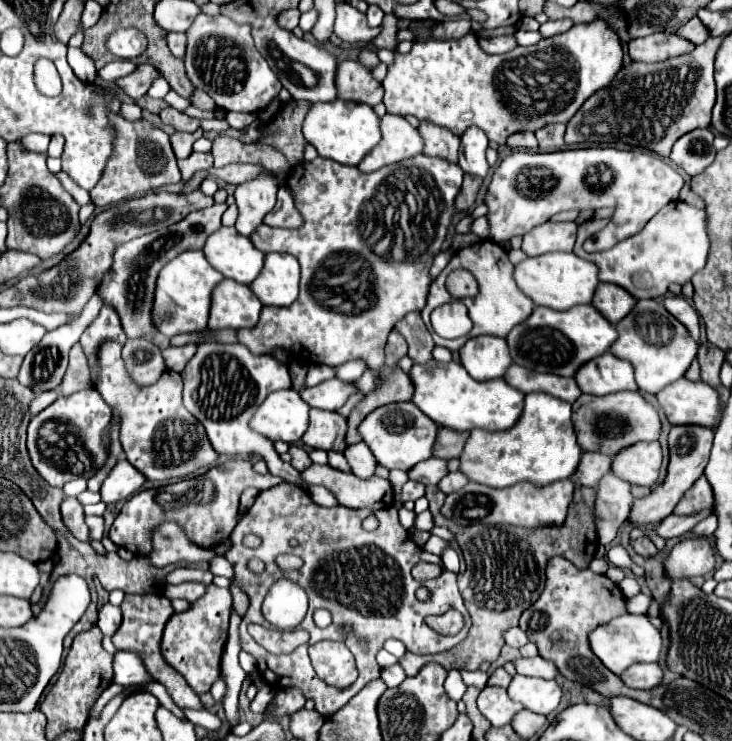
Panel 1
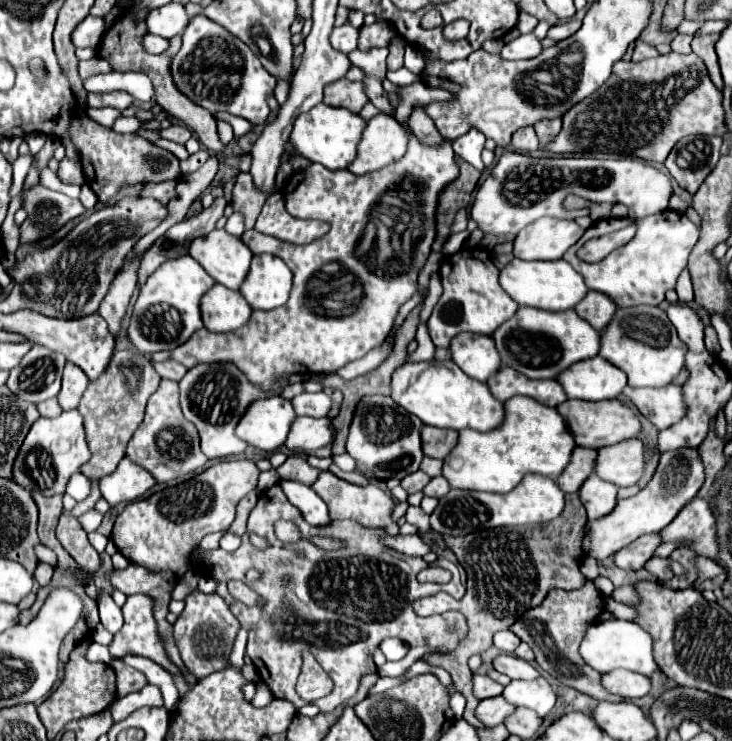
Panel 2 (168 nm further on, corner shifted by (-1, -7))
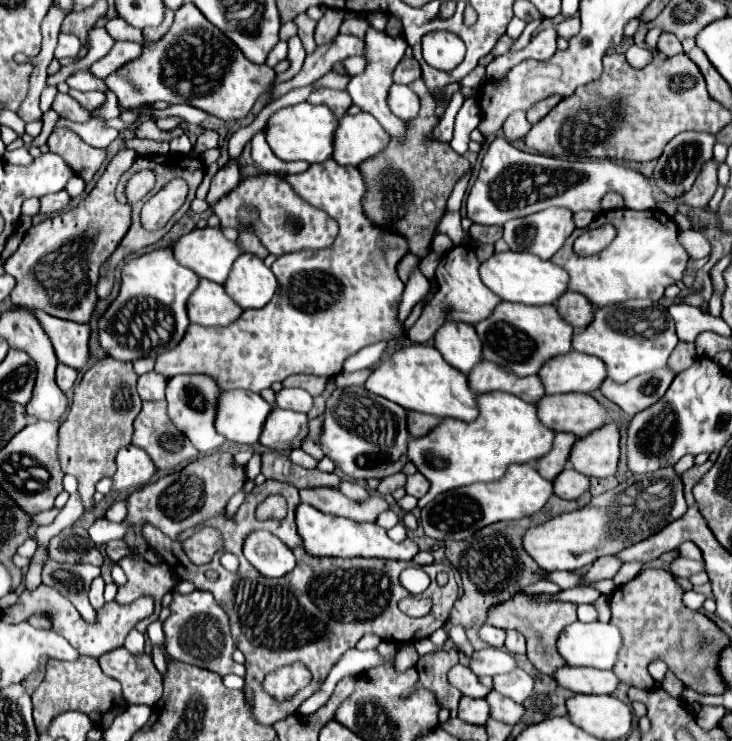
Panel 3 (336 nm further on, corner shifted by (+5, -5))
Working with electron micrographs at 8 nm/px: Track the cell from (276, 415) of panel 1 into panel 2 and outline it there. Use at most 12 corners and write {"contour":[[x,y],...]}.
{"contour":[[280,396],[254,400],[236,436],[258,450],[284,444],[296,412]]}

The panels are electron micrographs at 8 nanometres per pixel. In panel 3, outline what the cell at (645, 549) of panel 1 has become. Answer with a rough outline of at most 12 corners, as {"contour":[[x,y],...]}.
{"contour":[[688,558],[670,562],[674,578],[688,578],[704,568],[702,562]]}

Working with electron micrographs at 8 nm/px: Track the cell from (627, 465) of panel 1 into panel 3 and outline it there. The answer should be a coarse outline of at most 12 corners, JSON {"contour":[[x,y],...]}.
{"contour":[[614,422],[580,438],[570,464],[590,478],[616,476],[620,430]]}

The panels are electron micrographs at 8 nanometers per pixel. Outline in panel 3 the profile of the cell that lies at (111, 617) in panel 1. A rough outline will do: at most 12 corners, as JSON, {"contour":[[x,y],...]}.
{"contour":[[98,576],[90,586],[90,604],[100,610],[104,600],[104,580]]}

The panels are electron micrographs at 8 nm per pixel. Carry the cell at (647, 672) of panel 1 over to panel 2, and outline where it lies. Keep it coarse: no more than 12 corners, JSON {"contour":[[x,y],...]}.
{"contour":[[630,670],[602,674],[602,686],[632,700],[648,694],[650,678]]}

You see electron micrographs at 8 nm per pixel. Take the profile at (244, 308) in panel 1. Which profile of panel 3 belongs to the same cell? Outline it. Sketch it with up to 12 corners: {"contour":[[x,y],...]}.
{"contour":[[200,280],[186,308],[190,322],[228,326],[242,308],[224,286]]}

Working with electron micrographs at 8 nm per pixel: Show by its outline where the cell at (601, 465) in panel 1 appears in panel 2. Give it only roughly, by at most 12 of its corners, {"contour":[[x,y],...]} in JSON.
{"contour":[[576,446],[556,478],[564,492],[578,492],[594,472],[596,450]]}

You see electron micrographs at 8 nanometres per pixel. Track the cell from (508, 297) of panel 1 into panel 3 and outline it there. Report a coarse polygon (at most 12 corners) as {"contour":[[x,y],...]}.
{"contour":[[472,246],[436,268],[438,292],[408,338],[432,340],[446,320],[476,326],[500,304]]}

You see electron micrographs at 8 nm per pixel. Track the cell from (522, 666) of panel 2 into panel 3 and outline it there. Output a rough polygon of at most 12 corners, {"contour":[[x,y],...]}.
{"contour":[[484,648],[470,658],[474,674],[496,676],[520,666],[500,648]]}

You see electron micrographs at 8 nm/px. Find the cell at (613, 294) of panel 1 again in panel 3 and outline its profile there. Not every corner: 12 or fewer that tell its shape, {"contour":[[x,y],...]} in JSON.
{"contour":[[578,292],[556,302],[560,316],[576,330],[594,318],[594,306]]}

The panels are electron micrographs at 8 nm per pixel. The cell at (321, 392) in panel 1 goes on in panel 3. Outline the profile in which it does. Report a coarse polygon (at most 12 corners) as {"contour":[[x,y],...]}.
{"contour":[[282,388],[276,404],[308,414],[312,396],[300,388]]}

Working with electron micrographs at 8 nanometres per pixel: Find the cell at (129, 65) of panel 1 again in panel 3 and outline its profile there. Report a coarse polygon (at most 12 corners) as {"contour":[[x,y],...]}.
{"contour":[[90,68],[76,70],[66,84],[80,92],[108,92],[104,78],[98,78]]}

